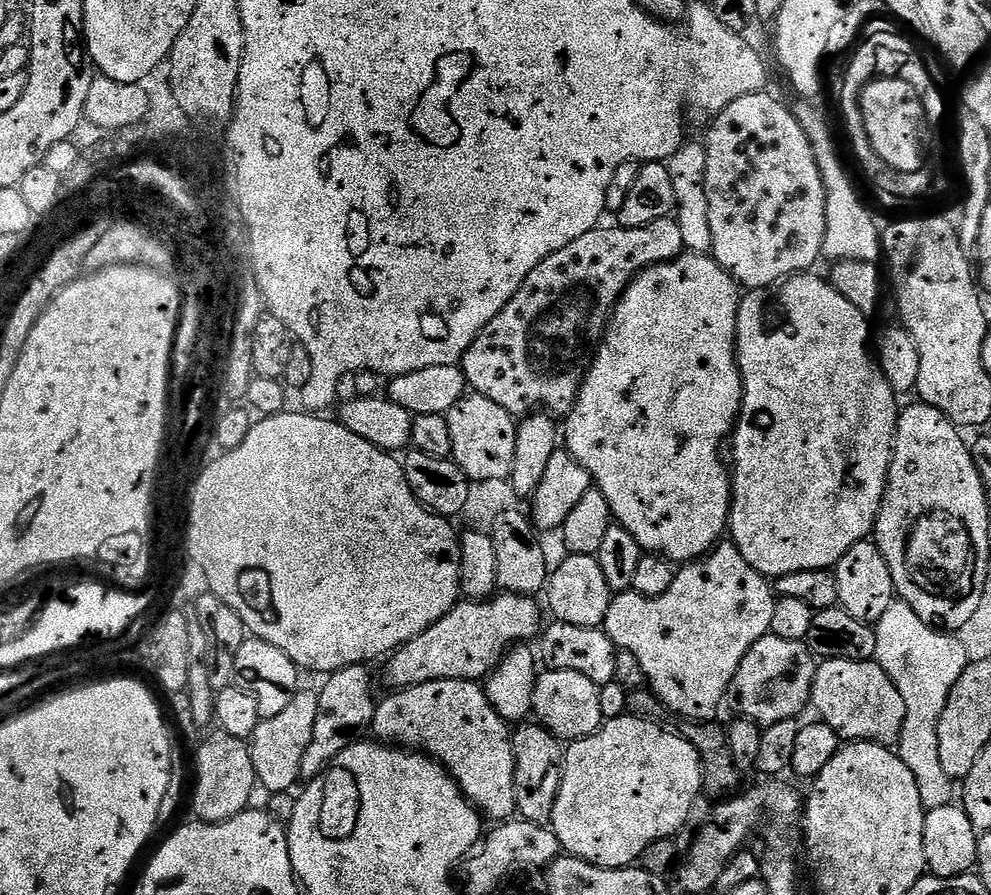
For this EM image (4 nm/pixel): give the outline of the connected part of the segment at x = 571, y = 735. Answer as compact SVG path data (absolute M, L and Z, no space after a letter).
M544 670L536 677L532 712L535 719L550 729L562 742L581 740L593 736L605 719L599 706L600 689L586 674L570 670Z

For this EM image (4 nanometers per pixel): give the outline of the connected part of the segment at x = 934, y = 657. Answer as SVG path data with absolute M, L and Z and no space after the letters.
M893 602L890 610L882 614L880 621L874 625L876 629L876 663L886 670L886 674L898 686L898 694L902 694L902 702L906 702L906 718L902 722L902 730L898 741L898 754L910 774L914 774L914 782L918 782L918 794L922 798L922 806L925 810L938 810L938 806L946 806L953 803L952 788L954 782L942 770L942 757L938 755L938 722L942 718L942 710L946 710L946 702L950 698L950 690L958 678L969 666L969 660L962 646L962 642L956 634L949 634L941 629L932 628L910 605L903 602Z

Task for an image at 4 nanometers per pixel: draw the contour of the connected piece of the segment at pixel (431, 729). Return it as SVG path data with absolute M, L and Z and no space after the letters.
M439 680L438 682L426 682L419 684L413 688L401 688L393 691L392 696L388 696L379 701L376 705L376 713L372 719L370 729L371 735L377 741L383 742L389 746L403 746L408 750L419 750L421 753L427 754L434 760L439 760L441 764L447 768L448 773L454 777L457 786L464 791L464 797L468 799L485 817L488 816L504 816L500 818L508 818L513 815L516 807L516 799L514 798L514 750L512 749L512 732L510 731L509 721L504 720L494 710L492 703L488 701L488 693L475 680Z

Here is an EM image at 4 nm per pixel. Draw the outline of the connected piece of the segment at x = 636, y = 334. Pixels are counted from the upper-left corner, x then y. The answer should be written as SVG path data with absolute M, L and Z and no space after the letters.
M694 252L681 254L677 260L669 264L655 264L644 271L638 272L636 277L628 283L628 289L621 294L612 312L612 319L604 335L598 341L598 347L591 357L588 371L584 373L584 382L580 386L580 396L576 399L572 411L567 413L565 424L562 424L562 444L578 463L586 466L592 475L592 483L610 502L612 519L620 524L630 534L634 534L634 542L645 553L663 556L665 560L683 566L701 556L708 555L717 544L721 543L720 536L729 531L732 515L732 478L726 456L720 453L720 447L725 447L731 437L736 419L740 417L740 407L744 397L744 383L740 377L740 367L736 365L736 319L742 299L741 289L732 275L722 270L719 262L711 255L700 255Z

